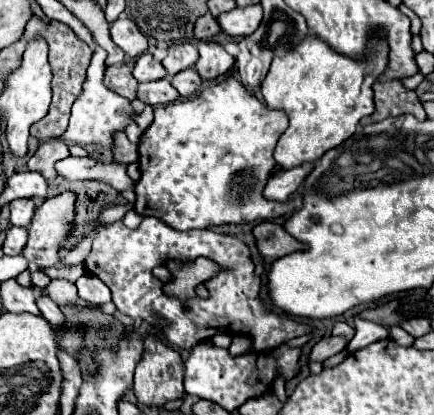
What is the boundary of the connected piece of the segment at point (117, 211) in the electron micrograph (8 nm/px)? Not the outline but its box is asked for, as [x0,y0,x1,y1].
[99,203,131,225]

